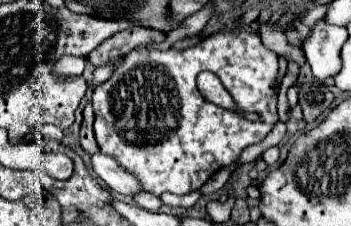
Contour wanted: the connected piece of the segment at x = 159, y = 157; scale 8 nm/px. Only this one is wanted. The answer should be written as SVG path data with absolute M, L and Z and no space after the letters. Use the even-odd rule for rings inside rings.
M232 30L232 32L218 32L202 40L186 50L156 50L148 46L134 48L114 70L112 78L100 84L92 94L92 106L96 114L94 134L102 154L108 154L122 162L126 170L132 170L138 180L142 182L144 190L160 196L164 192L174 194L188 194L200 190L214 172L224 166L230 166L238 160L240 152L250 146L258 144L266 138L266 134L278 122L276 114L276 86L278 86L278 56L276 52L268 50L258 32L252 30ZM200 72L214 72L224 88L232 94L234 102L242 112L256 112L258 120L244 120L238 112L224 110L212 102L208 102L196 86L196 76Z

